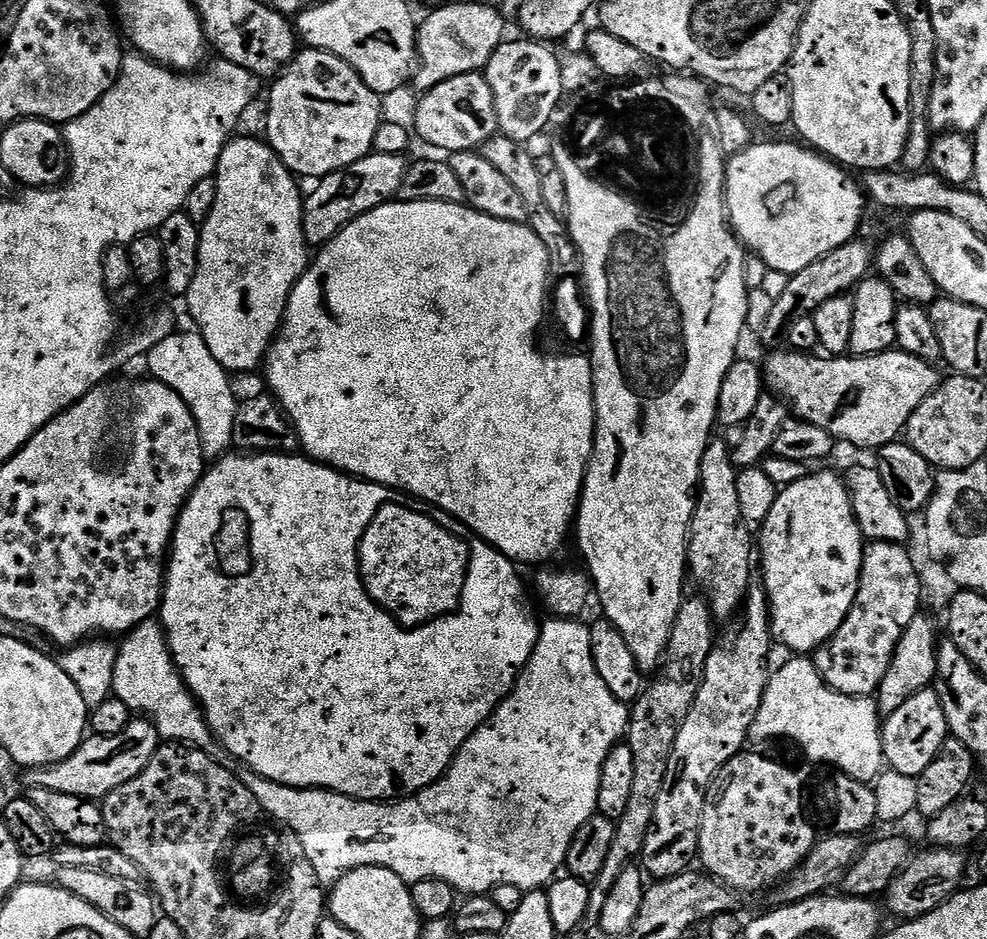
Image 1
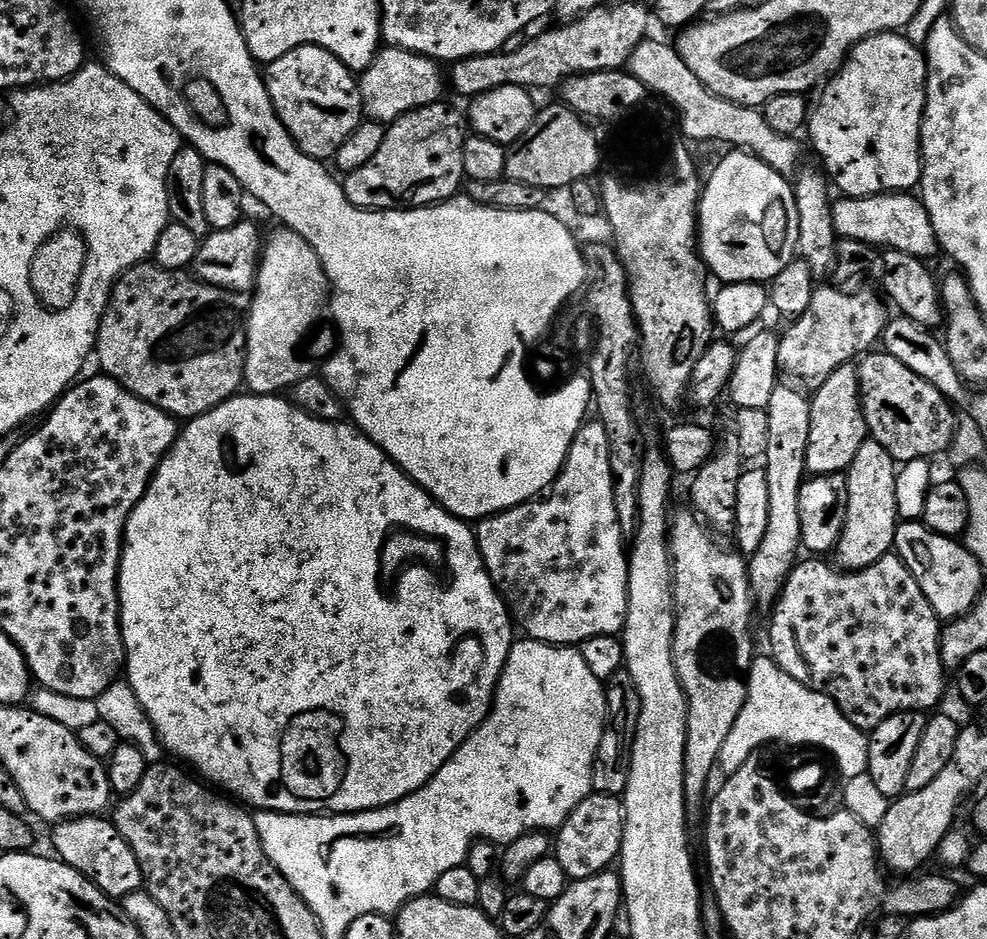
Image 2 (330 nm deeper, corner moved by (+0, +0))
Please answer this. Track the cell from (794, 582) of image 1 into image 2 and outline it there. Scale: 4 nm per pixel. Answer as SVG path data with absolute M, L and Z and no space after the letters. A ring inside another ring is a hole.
M874 439L864 441L858 458L847 470L848 509L846 522L840 535L840 541L834 549L835 563L841 569L856 572L874 566L879 559L893 551L896 543L896 526L898 523L898 502L896 501L896 473L898 465L895 460L878 446Z

